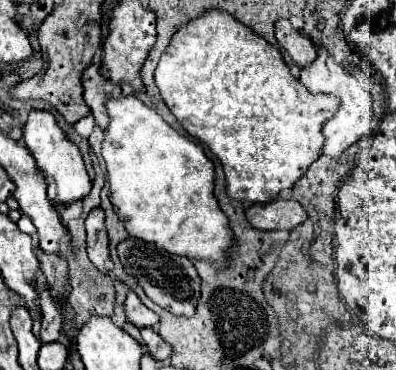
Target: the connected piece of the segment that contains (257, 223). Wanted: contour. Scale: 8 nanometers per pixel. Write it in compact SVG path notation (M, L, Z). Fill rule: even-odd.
M272 200L268 204L254 204L246 210L248 222L258 230L294 230L306 222L304 208L294 200Z

